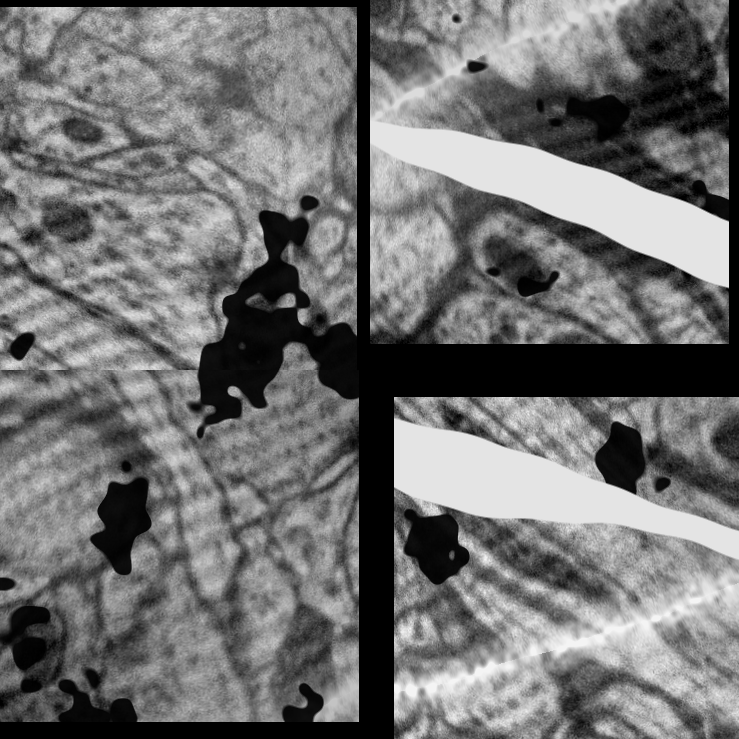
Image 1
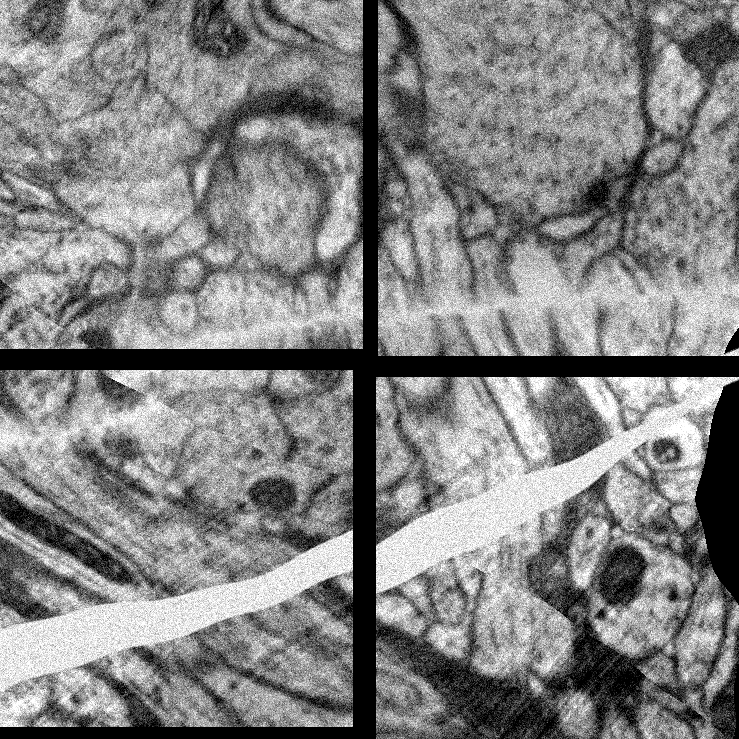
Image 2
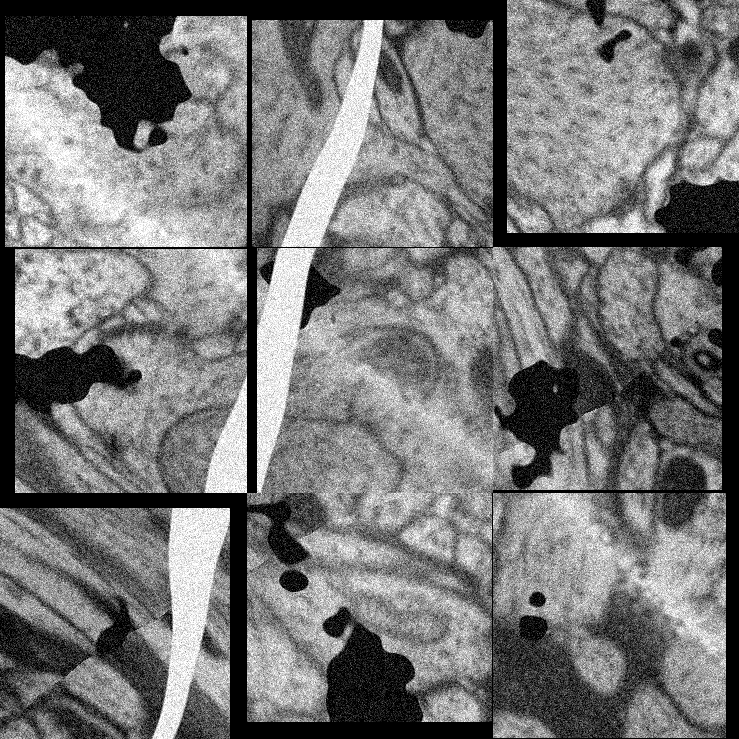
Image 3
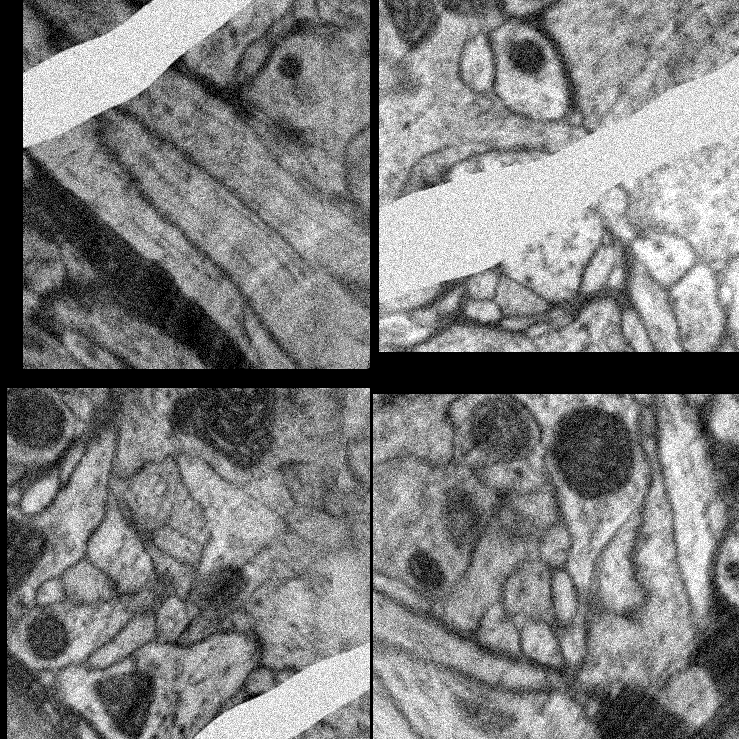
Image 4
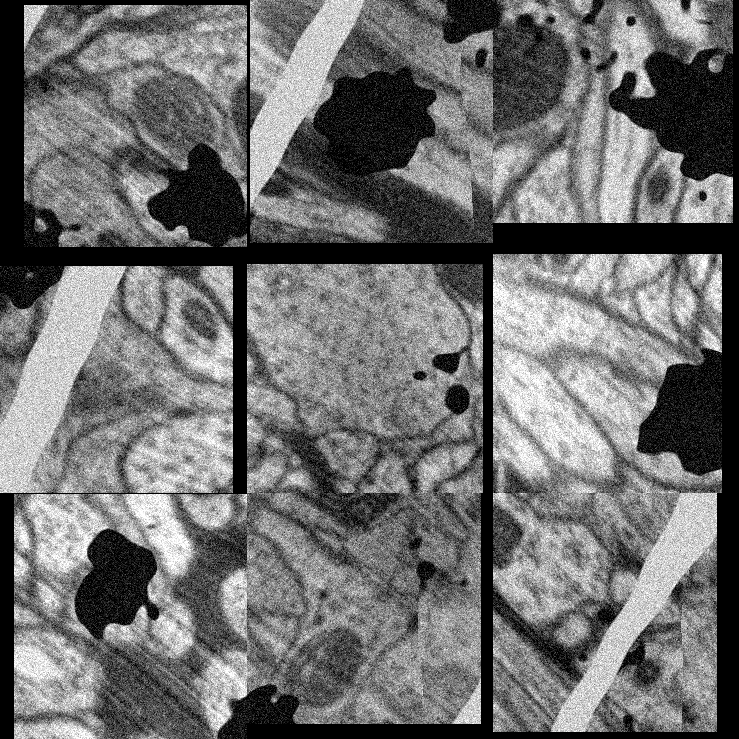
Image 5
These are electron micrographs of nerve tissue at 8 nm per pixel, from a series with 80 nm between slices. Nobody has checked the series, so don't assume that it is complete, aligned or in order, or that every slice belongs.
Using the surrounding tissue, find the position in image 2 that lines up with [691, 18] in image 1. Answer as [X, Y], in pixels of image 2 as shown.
[571, 556]

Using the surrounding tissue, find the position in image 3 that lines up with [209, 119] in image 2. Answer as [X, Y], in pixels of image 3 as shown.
[288, 176]

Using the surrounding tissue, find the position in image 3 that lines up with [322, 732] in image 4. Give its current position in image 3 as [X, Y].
[161, 314]

